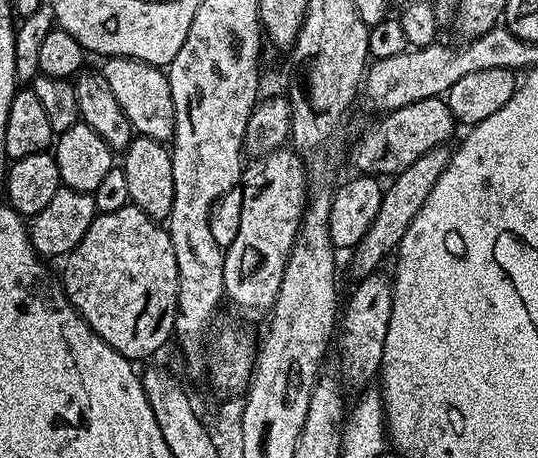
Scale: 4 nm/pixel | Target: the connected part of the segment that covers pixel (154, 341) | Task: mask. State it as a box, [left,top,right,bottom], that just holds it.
[62,204,178,358]

